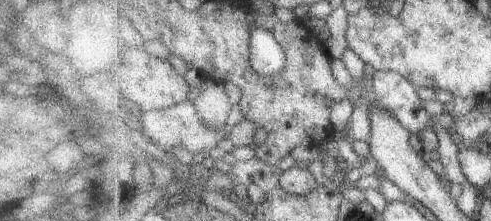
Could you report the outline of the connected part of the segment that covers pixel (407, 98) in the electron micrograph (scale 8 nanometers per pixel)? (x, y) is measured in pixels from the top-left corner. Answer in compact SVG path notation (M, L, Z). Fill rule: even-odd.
M375 71L372 79L371 92L374 104L395 116L410 134L417 134L425 128L433 128L440 124L451 126L454 117L448 114L429 116L424 101L417 94L418 87L409 82L402 74L395 71Z

